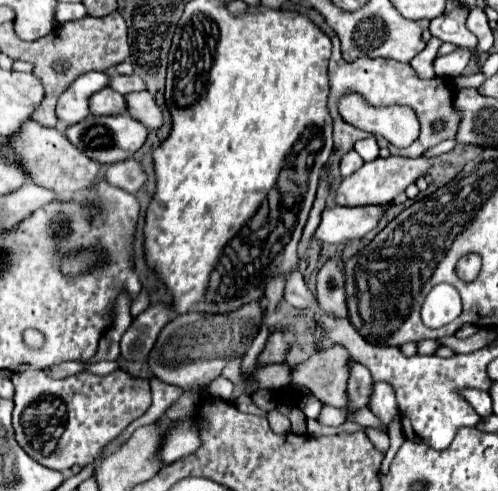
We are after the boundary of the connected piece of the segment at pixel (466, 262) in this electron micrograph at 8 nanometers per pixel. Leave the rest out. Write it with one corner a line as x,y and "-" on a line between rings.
468,254
464,256
458,266
456,266
456,274
460,280
464,282
472,282
476,280
476,276
480,274
480,268
482,268
482,258
478,254

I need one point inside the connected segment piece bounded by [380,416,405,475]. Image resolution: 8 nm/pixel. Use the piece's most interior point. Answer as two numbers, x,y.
396,436

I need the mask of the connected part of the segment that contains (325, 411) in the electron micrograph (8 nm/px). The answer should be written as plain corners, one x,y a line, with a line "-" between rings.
324,406
318,416
318,422
324,426
340,426
340,424
344,424
344,420
346,420
346,414
332,406

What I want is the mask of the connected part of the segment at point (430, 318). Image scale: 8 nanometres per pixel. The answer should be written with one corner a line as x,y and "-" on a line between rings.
438,284
422,304
422,322
428,328
440,328
462,312
460,294
450,284

